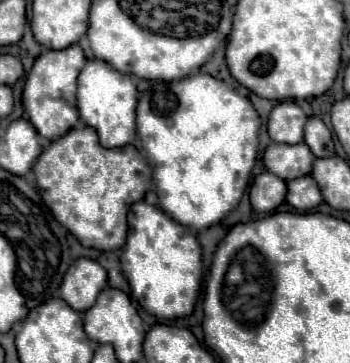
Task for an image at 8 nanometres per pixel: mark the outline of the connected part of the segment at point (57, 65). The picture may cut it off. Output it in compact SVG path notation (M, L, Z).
M71 45L61 51L45 51L37 57L33 69L25 79L23 89L23 109L29 121L35 125L41 137L53 141L63 137L79 119L79 111L75 105L75 89L77 89L77 75L85 65L85 55L79 45Z

